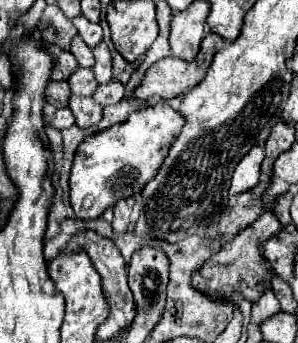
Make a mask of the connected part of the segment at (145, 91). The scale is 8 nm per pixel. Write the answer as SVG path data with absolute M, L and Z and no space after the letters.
M209 32L203 38L201 50L195 56L195 60L179 60L179 58L159 60L143 76L141 84L135 90L135 98L147 100L151 96L159 96L159 98L169 100L179 94L185 94L187 88L197 86L207 74L207 68L215 54L217 40L223 40L223 38L215 32Z

